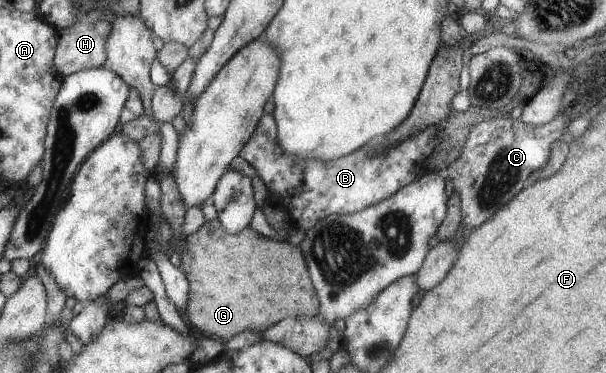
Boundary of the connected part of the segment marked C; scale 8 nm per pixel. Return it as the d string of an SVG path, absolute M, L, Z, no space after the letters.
M557 114L539 127L501 117L478 121L469 129L461 155L443 169L445 176L451 179L452 191L459 195L461 229L473 229L487 221L533 179L534 172L545 165L553 141L568 132L563 123L565 121Z

